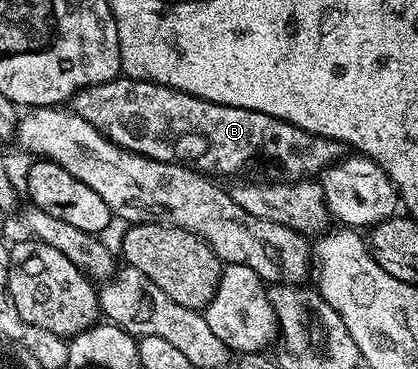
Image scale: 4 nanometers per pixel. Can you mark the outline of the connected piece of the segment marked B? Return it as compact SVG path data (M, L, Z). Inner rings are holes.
M119 77L85 87L72 100L72 109L88 125L92 125L108 141L129 151L140 153L149 159L165 163L181 163L193 167L210 177L238 175L234 177L258 177L261 171L283 171L287 180L321 176L327 167L341 163L347 154L346 144L320 137L300 129L283 119L276 119L268 113L256 113L252 109L240 109L232 105L220 105L148 79L127 79Z

